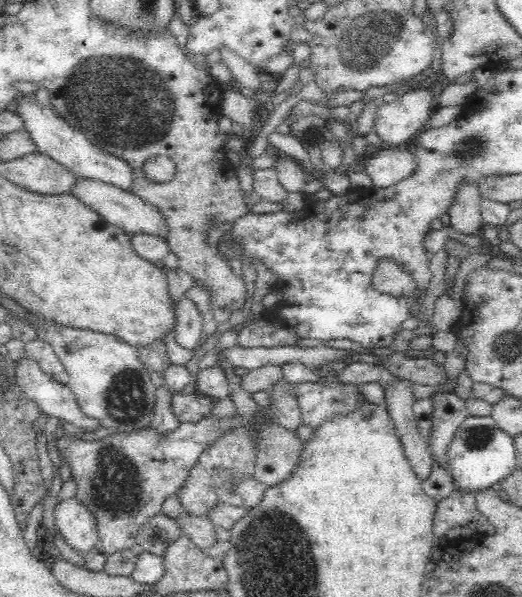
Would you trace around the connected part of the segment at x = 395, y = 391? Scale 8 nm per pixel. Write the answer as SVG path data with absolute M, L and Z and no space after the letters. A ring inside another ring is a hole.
M401 378L390 387L384 388L384 392L387 411L395 424L396 436L402 443L405 458L417 477L420 480L425 479L430 476L433 461L413 415L413 390L409 382Z

